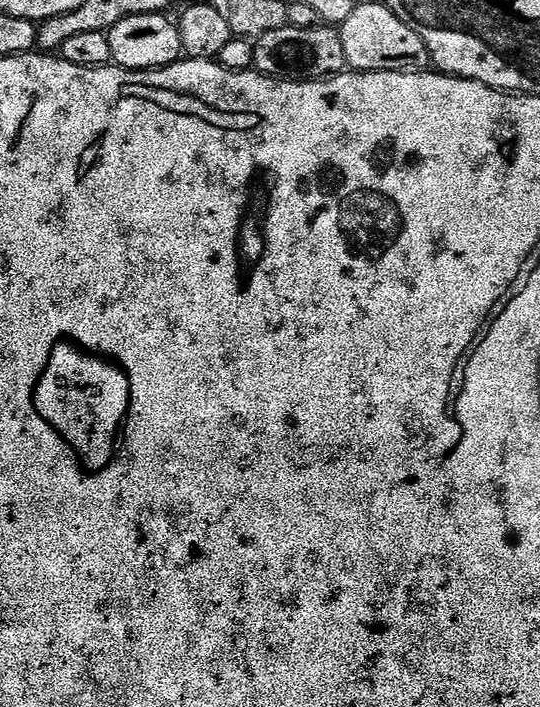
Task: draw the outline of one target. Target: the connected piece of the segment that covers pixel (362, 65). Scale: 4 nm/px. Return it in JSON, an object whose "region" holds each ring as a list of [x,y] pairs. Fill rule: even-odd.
{"region":[[[357,3],[354,14],[339,25],[348,68],[357,72],[426,72],[432,64],[426,42],[402,18],[389,10],[387,3]]]}

